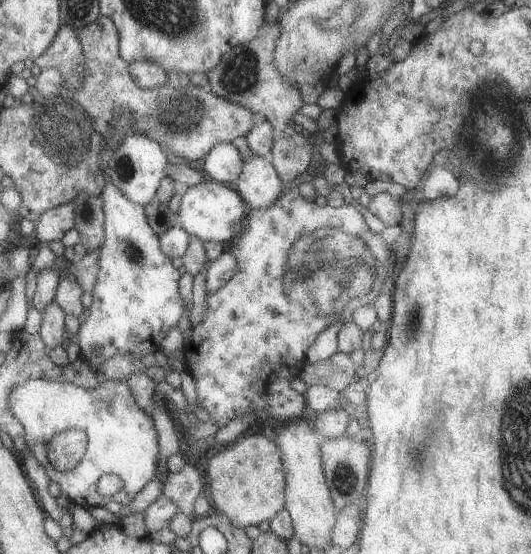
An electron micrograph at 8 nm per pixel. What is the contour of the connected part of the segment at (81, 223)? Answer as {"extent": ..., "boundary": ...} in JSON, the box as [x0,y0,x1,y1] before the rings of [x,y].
{"extent":[74,193,104,253],"boundary":[[[82,193],[74,201],[76,205],[76,225],[78,231],[78,245],[86,249],[86,253],[96,251],[104,241],[104,207],[100,197]]]}

